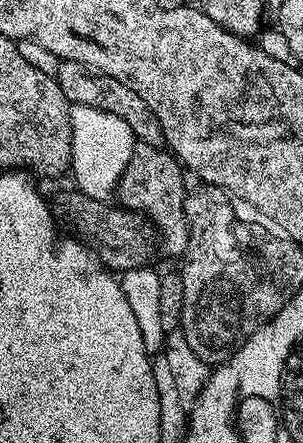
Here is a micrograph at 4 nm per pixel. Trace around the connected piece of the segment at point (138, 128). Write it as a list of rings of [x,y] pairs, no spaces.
[[[59,61],[53,74],[59,81],[61,91],[65,91],[68,101],[72,105],[84,105],[85,107],[97,107],[97,111],[109,111],[109,115],[117,115],[117,119],[125,119],[129,123],[129,131],[133,131],[136,142],[144,145],[164,144],[161,123],[157,123],[157,115],[149,111],[149,103],[133,91],[133,87],[125,87],[121,79],[113,79],[113,75],[105,75],[101,71],[91,69],[85,63],[76,61]]]

